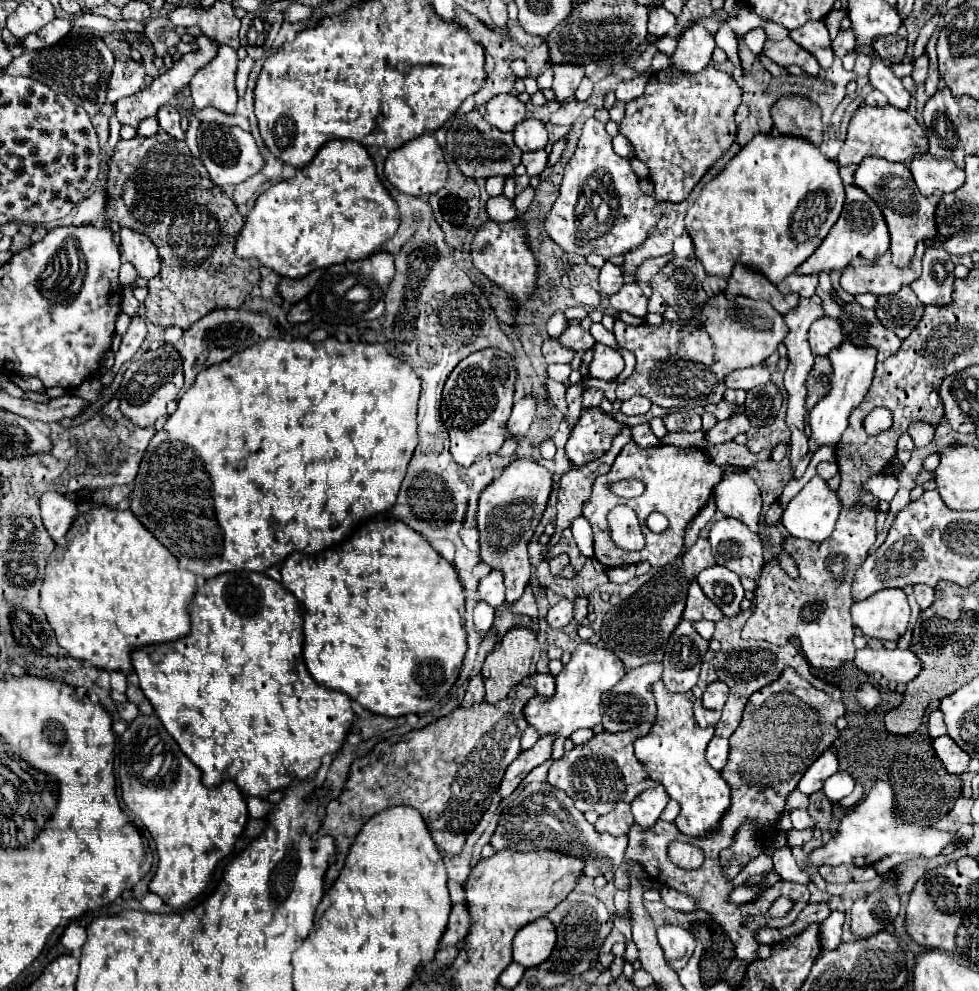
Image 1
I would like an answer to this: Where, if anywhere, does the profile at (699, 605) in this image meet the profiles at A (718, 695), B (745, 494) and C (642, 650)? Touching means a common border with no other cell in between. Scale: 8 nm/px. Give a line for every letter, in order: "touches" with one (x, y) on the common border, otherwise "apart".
A: apart
B: apart
C: touches (686, 599)

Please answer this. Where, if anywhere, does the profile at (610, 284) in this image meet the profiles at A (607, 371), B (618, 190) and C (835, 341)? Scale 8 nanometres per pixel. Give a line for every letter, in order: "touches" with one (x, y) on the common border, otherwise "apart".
A: apart
B: touches (613, 261)
C: apart

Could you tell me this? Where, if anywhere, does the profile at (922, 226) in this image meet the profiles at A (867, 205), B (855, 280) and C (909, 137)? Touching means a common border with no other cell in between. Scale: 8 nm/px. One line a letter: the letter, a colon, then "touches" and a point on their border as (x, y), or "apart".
A: touches (878, 207)
B: touches (910, 262)
C: touches (881, 158)

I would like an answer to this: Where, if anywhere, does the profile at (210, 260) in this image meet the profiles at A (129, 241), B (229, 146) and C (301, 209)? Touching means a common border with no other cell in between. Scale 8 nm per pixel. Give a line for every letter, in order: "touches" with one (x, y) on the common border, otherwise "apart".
A: touches (152, 243)
B: touches (208, 174)
C: touches (239, 255)

